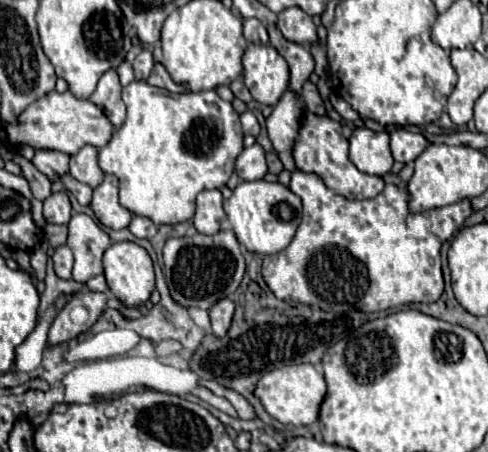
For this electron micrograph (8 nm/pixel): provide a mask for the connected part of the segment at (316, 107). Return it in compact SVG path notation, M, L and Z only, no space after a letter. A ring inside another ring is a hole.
M305 82L303 90L301 90L301 96L303 96L303 100L305 100L305 104L307 104L307 110L309 110L309 112L319 114L319 116L323 116L323 114L325 114L323 100L321 100L321 96L319 96L319 92L317 92L317 86L315 86L313 82Z

